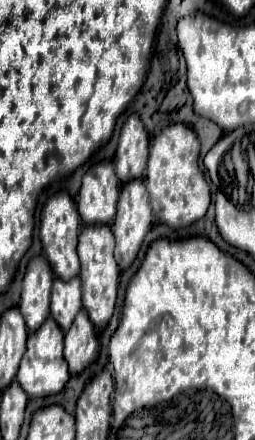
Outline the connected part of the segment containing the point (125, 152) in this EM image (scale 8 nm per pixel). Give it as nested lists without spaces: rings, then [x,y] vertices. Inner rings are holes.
[[[131,115],[119,135],[117,153],[113,159],[117,179],[121,183],[141,179],[145,165],[149,157],[149,135],[145,133],[141,119],[137,115]]]

